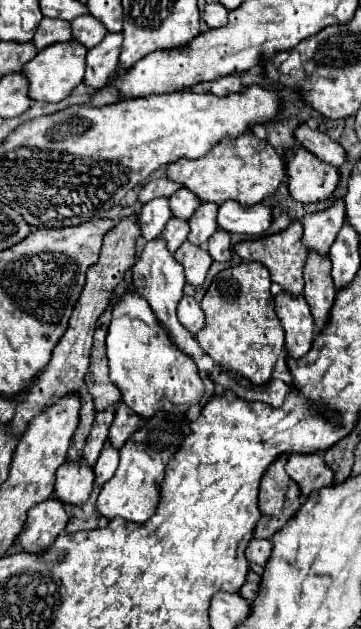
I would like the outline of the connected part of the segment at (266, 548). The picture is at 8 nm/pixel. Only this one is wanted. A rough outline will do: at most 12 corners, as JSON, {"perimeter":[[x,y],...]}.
{"perimeter":[[252,539],[246,547],[246,559],[266,565],[272,555],[268,539]]}

